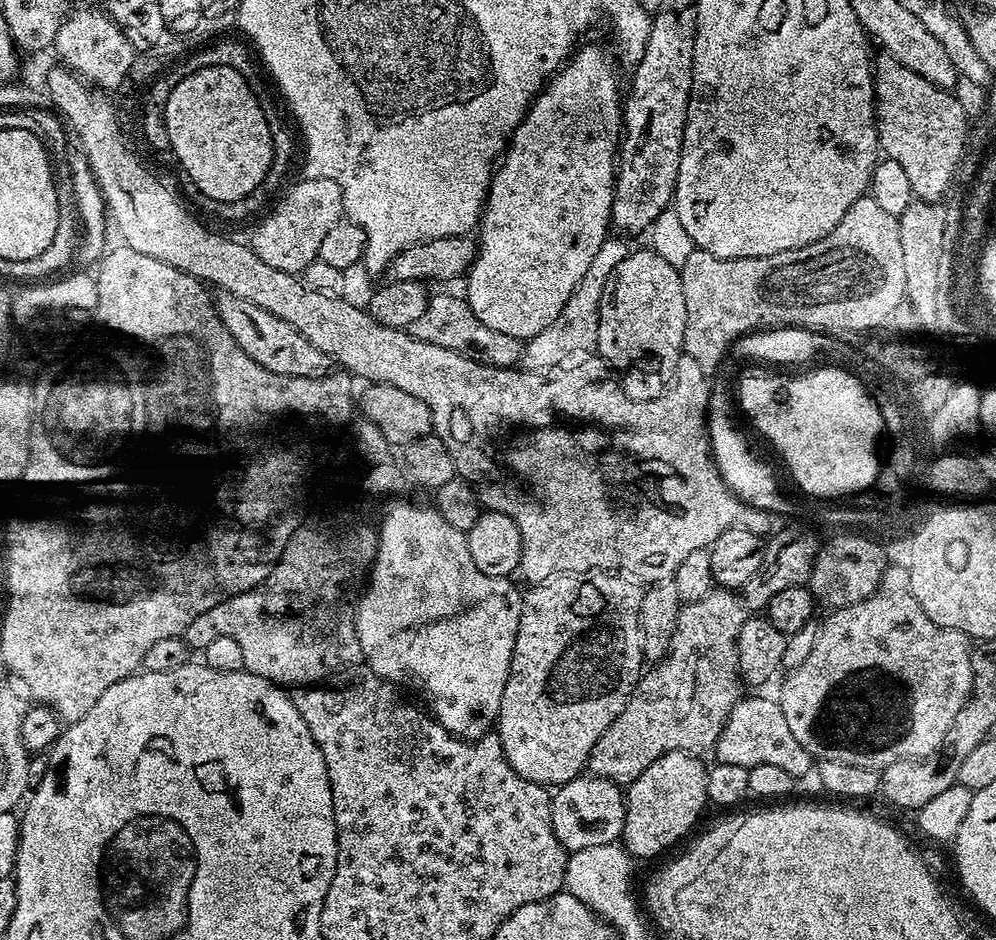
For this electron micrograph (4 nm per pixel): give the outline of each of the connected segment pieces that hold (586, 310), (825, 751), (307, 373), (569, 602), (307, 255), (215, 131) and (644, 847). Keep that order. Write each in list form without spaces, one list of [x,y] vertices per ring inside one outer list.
[[[609,238],[604,245],[594,254],[590,267],[586,269],[586,274],[582,274],[582,282],[570,294],[566,306],[562,306],[562,314],[546,326],[537,336],[533,336],[522,348],[522,364],[528,370],[547,370],[549,368],[559,368],[575,361],[577,358],[587,358],[596,352],[598,342],[598,314],[600,313],[600,303],[602,294],[606,290],[606,282],[614,274],[614,270],[624,258],[630,253],[629,246],[620,240]]]
[[[885,567],[882,578],[870,598],[858,602],[854,606],[837,608],[827,613],[824,625],[819,625],[814,650],[810,650],[810,658],[802,662],[802,666],[791,669],[784,680],[784,685],[780,688],[778,703],[786,718],[790,730],[794,733],[794,739],[806,749],[808,755],[817,761],[833,760],[844,763],[846,766],[858,766],[872,769],[882,769],[890,766],[890,762],[895,760],[922,760],[933,754],[939,753],[944,744],[946,734],[950,730],[950,725],[954,722],[954,717],[958,715],[958,710],[968,700],[972,692],[972,653],[973,649],[968,648],[970,637],[961,632],[955,632],[949,628],[943,628],[935,624],[931,618],[918,606],[918,602],[912,597],[912,592],[908,588],[908,574],[903,567]]]
[[[221,291],[215,297],[216,313],[220,315],[221,322],[230,330],[230,338],[242,346],[242,350],[258,366],[270,370],[270,374],[289,376],[290,378],[314,378],[315,376],[327,376],[330,371],[330,357],[322,354],[290,322],[282,322],[270,310],[262,310],[262,306],[254,306],[254,302],[246,302],[246,298],[238,298],[234,294]]]
[[[561,574],[533,584],[527,589],[529,592],[523,593],[510,674],[502,690],[500,719],[494,725],[506,762],[523,780],[559,786],[581,775],[594,742],[622,714],[622,706],[626,706],[642,675],[638,610],[644,594],[635,582],[624,574],[596,574],[591,578]]]
[[[300,178],[284,194],[259,217],[260,225],[252,232],[250,247],[266,266],[302,274],[310,262],[318,259],[318,246],[322,246],[322,238],[326,238],[330,226],[342,219],[342,190],[338,182],[330,182],[330,178]]]
[[[216,64],[210,72],[202,72],[197,67],[185,74],[174,90],[170,90],[164,111],[166,130],[172,143],[170,152],[176,155],[177,162],[184,167],[191,185],[200,184],[208,192],[205,201],[217,205],[234,203],[250,195],[267,178],[274,153],[270,128],[263,114],[264,104],[260,99],[257,93],[252,92],[248,80],[228,64]]]
[[[691,752],[662,754],[632,784],[624,797],[624,831],[622,844],[629,856],[656,856],[676,844],[696,823],[709,803],[707,776],[709,769],[699,755]]]

